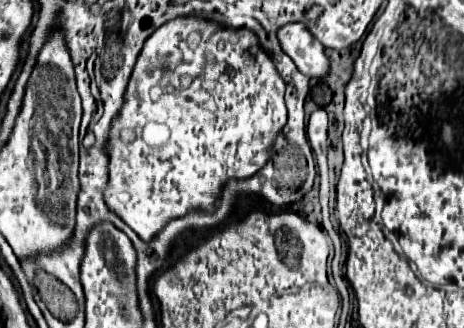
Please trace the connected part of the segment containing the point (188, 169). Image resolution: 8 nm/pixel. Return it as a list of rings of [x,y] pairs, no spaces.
[[[194,17],[188,19],[174,19],[158,31],[154,31],[146,43],[142,53],[138,55],[138,63],[132,71],[128,89],[126,89],[126,103],[122,107],[122,115],[118,115],[118,121],[114,121],[114,139],[110,139],[110,183],[106,187],[106,205],[118,213],[128,227],[132,227],[144,241],[150,241],[170,219],[186,215],[194,207],[202,209],[214,209],[214,201],[220,195],[222,183],[230,177],[250,177],[254,175],[270,157],[270,147],[276,137],[276,133],[286,123],[286,105],[284,105],[284,81],[278,75],[274,63],[264,53],[262,47],[258,47],[258,39],[248,29],[222,29],[214,23],[206,23]]]

